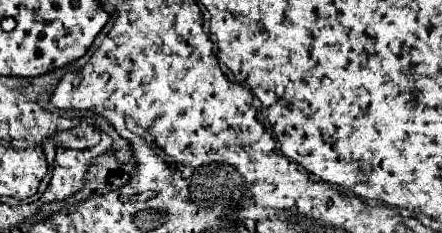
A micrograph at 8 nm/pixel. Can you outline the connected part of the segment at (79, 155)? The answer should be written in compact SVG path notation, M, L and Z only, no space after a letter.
M101 133L101 140L95 146L84 151L72 151L72 149L56 149L56 163L52 167L52 179L48 189L40 195L36 205L30 205L30 211L34 215L34 209L38 211L42 203L52 201L64 201L72 197L76 191L84 187L84 175L88 167L94 163L94 159L110 150L112 139L105 133Z

